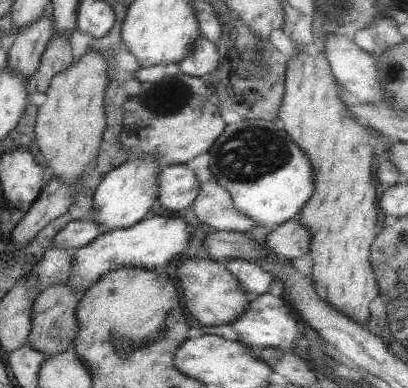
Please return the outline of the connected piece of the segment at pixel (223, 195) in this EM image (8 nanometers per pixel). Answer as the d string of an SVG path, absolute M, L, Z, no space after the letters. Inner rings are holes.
M206 152L185 164L189 168L193 168L197 182L199 182L199 193L195 195L195 199L193 199L193 203L188 207L186 213L191 213L197 217L197 221L205 223L214 231L242 233L256 227L249 217L242 215L233 206L229 192L217 183L213 173L209 170Z

